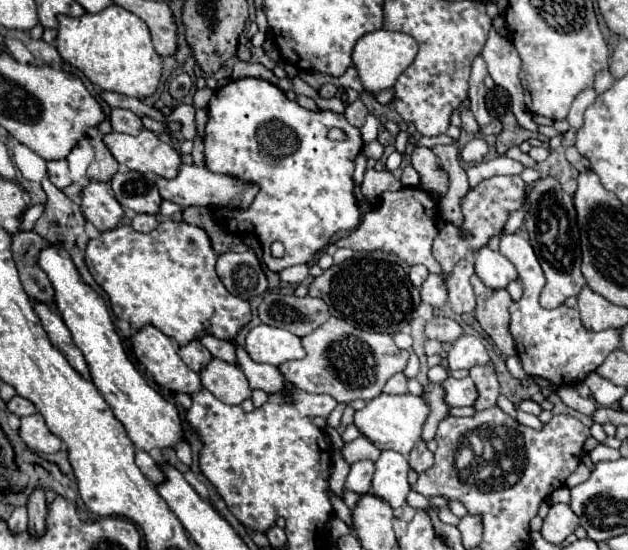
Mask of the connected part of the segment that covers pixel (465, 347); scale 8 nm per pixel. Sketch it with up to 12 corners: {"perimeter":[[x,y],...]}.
{"perimeter":[[479,337],[453,343],[449,369],[487,365],[491,357]]}

